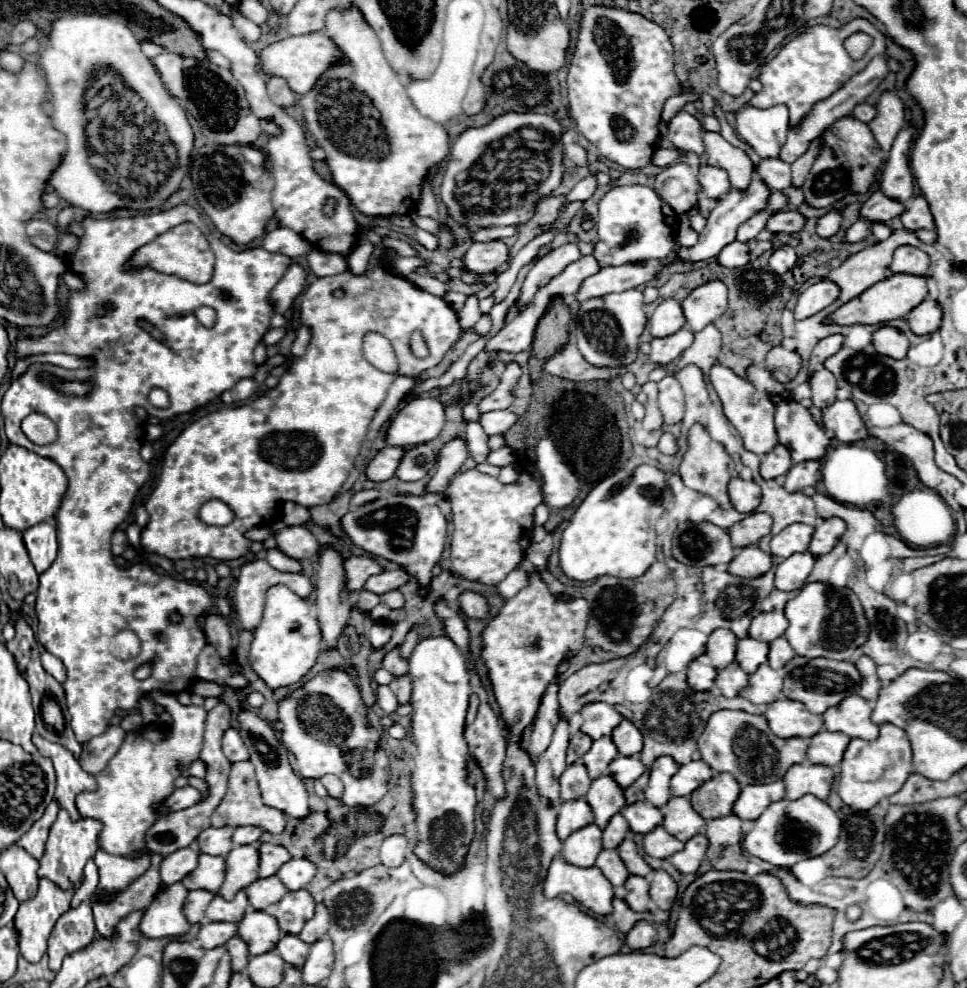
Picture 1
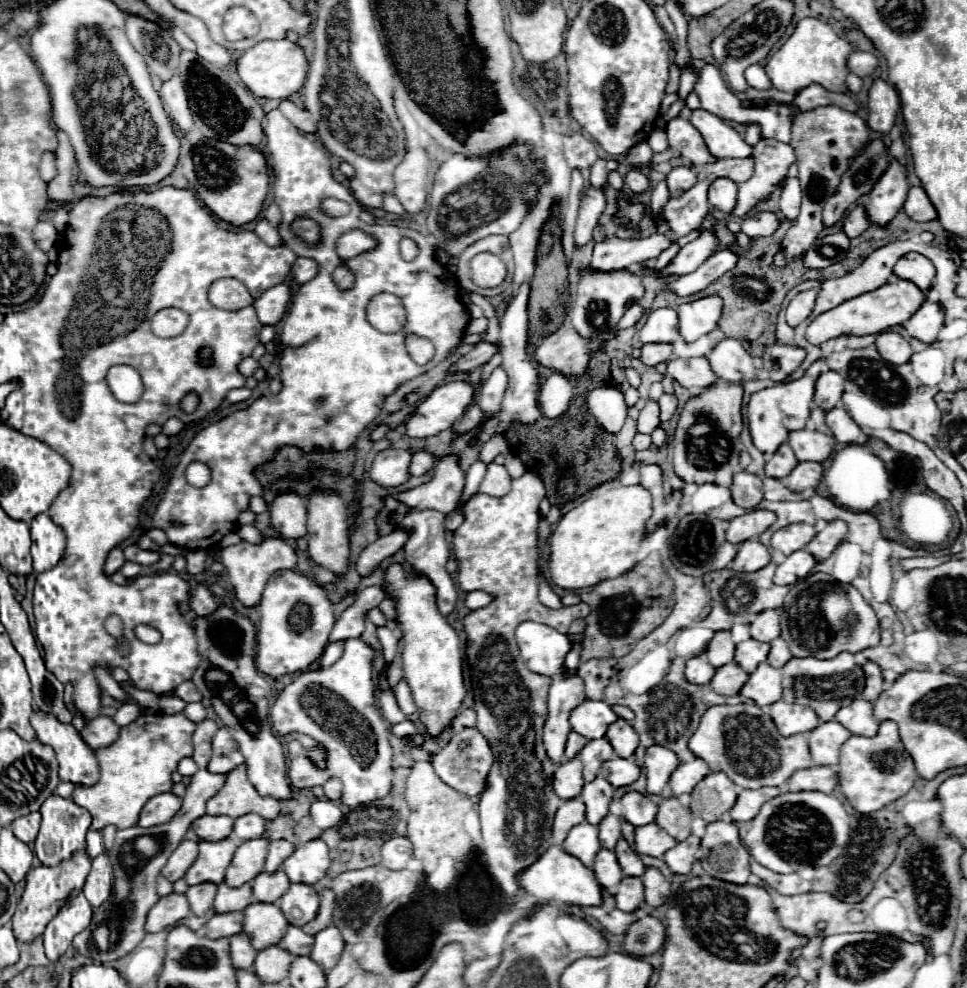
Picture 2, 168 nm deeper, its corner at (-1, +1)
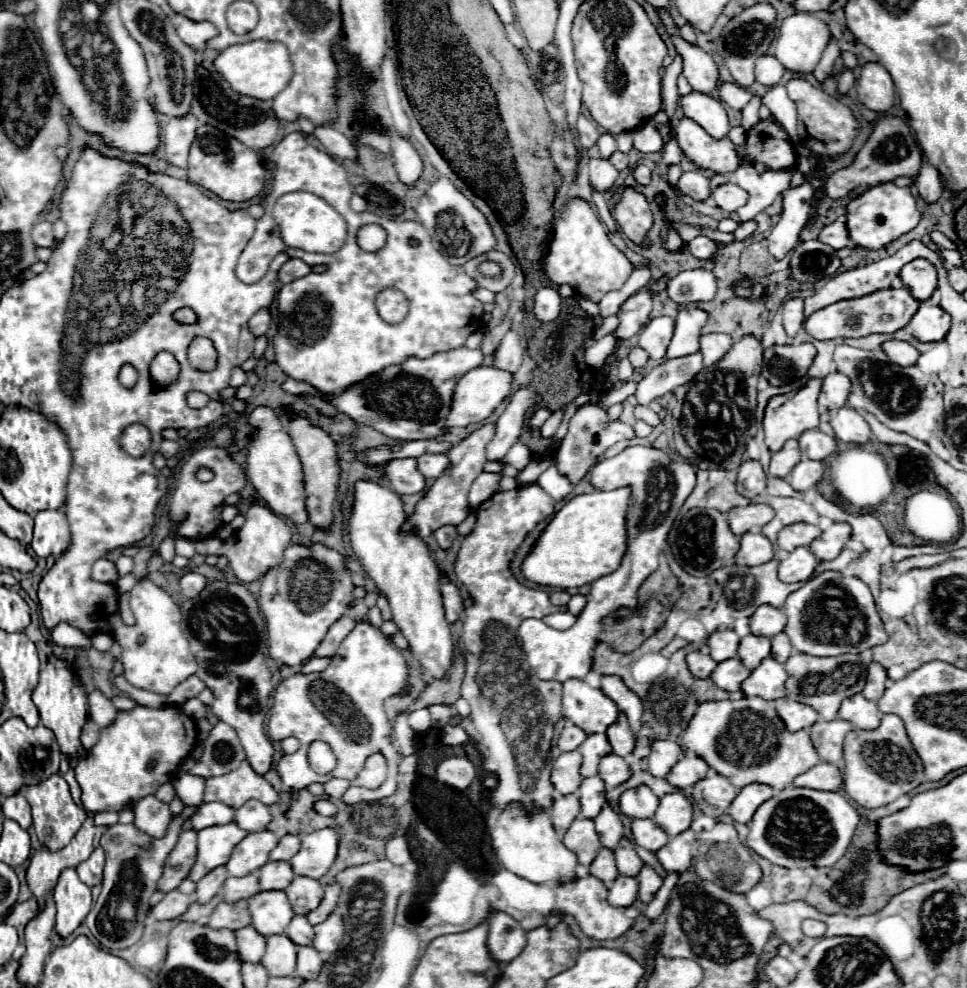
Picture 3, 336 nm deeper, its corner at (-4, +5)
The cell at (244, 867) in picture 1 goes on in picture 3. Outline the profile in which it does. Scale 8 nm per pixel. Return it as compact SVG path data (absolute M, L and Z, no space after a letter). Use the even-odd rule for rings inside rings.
M272 831L248 833L236 847L226 863L226 869L234 877L244 877L258 871L264 863L268 863L268 853L276 847L278 837Z

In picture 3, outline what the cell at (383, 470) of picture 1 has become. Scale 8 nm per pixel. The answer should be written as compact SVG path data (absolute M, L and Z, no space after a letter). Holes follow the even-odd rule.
M392 459L386 467L388 483L396 493L418 493L426 487L424 475L416 469L416 459Z

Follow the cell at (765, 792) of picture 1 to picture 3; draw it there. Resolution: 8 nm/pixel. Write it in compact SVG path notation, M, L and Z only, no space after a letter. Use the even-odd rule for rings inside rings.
M752 783L752 785L746 785L738 797L732 801L728 813L730 817L736 821L736 823L748 823L752 819L752 815L756 813L756 809L768 801L770 797L774 795L774 789L768 787L768 785L762 785L762 783Z

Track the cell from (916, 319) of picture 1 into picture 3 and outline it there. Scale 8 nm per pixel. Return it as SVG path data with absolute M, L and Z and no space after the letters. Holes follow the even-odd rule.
M922 301L920 309L904 329L918 341L942 341L950 329L950 315L942 307Z

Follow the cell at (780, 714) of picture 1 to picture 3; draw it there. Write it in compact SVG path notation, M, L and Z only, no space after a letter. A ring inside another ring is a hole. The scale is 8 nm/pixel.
M788 697L776 699L776 711L788 731L800 731L800 729L810 727L812 723L818 721L818 715L812 707L798 703L798 701L792 701Z

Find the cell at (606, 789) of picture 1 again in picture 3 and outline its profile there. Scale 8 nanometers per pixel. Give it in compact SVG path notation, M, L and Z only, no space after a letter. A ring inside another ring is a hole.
M594 775L594 777L586 777L578 789L578 797L580 797L580 815L582 817L588 817L588 819L594 819L600 809L604 807L606 803L606 793L604 793L604 781Z

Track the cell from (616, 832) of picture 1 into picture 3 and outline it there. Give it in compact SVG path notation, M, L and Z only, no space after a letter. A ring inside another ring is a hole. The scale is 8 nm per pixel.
M604 805L602 811L598 813L598 817L594 819L594 823L596 823L596 831L600 835L602 847L614 849L616 843L622 839L622 821L620 821L620 815L610 805Z

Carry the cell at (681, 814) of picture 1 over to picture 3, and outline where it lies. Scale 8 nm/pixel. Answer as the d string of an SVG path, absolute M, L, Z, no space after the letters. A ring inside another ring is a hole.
M670 793L660 799L658 805L658 819L652 817L662 831L666 831L670 837L680 835L682 831L690 829L692 823L692 805L682 793Z

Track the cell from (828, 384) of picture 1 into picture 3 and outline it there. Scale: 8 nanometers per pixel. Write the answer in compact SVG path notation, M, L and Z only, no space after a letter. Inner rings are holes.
M836 371L836 373L830 373L824 377L818 405L826 407L830 411L836 411L836 409L844 407L848 395L850 395L850 379Z

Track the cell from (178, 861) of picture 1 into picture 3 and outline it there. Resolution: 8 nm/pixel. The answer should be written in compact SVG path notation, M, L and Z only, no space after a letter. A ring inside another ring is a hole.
M194 831L180 833L174 851L166 859L164 873L158 881L158 889L162 889L164 893L176 889L180 881L188 877L188 871L192 869L194 861L196 861L196 833Z

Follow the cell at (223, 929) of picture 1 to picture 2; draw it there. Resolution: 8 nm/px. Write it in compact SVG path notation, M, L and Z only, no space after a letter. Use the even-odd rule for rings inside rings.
M231 911L231 913L215 913L207 923L205 923L205 931L207 937L211 939L219 939L219 937L231 937L241 933L241 911Z

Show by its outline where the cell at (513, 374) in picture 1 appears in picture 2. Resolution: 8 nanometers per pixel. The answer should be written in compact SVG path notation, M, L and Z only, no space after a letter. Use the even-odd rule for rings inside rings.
M473 405L473 407L463 415L461 423L455 427L455 433L457 433L457 435L465 435L465 433L469 433L469 431L479 423L479 419L481 419L481 411L479 411L477 405Z

